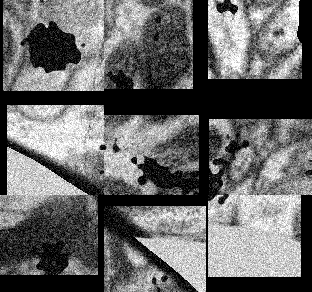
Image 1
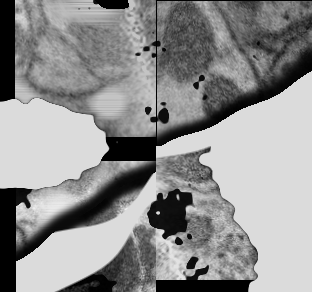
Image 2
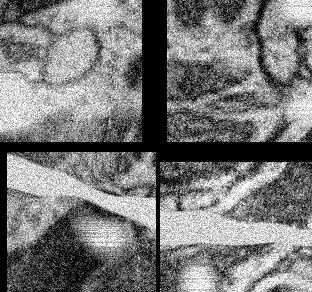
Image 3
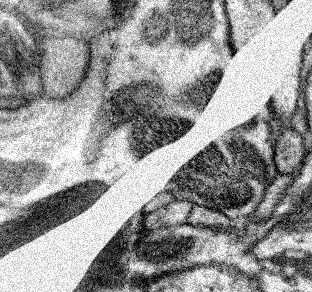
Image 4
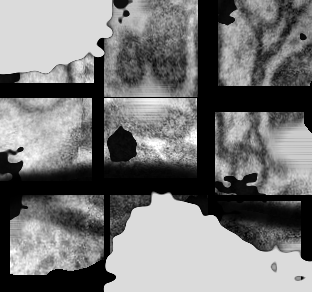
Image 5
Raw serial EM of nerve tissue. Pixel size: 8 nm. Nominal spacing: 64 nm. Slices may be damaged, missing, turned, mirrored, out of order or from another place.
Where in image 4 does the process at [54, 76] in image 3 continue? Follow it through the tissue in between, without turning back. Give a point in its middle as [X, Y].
[63, 65]

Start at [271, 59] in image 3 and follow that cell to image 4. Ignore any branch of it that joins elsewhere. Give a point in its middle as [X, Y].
[253, 20]

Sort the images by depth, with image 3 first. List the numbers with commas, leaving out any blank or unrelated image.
3, 5, 4, 1, 2

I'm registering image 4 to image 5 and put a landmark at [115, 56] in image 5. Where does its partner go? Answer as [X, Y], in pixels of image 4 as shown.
[142, 17]

